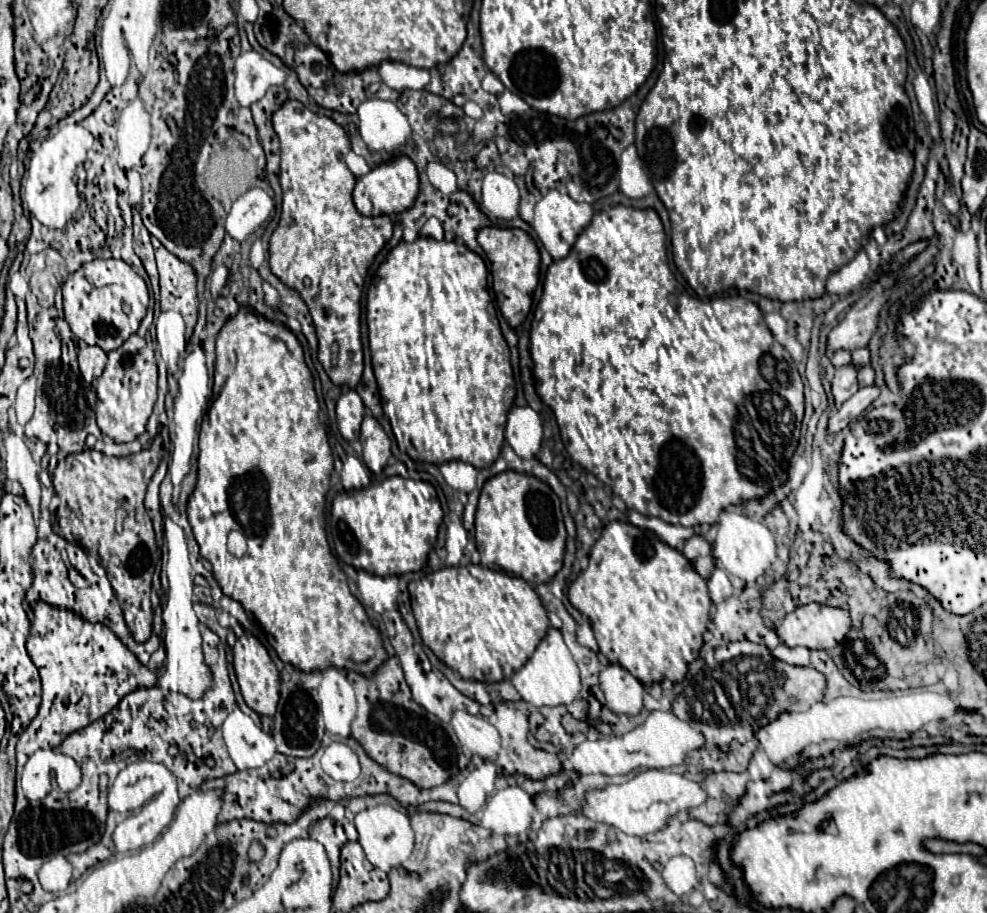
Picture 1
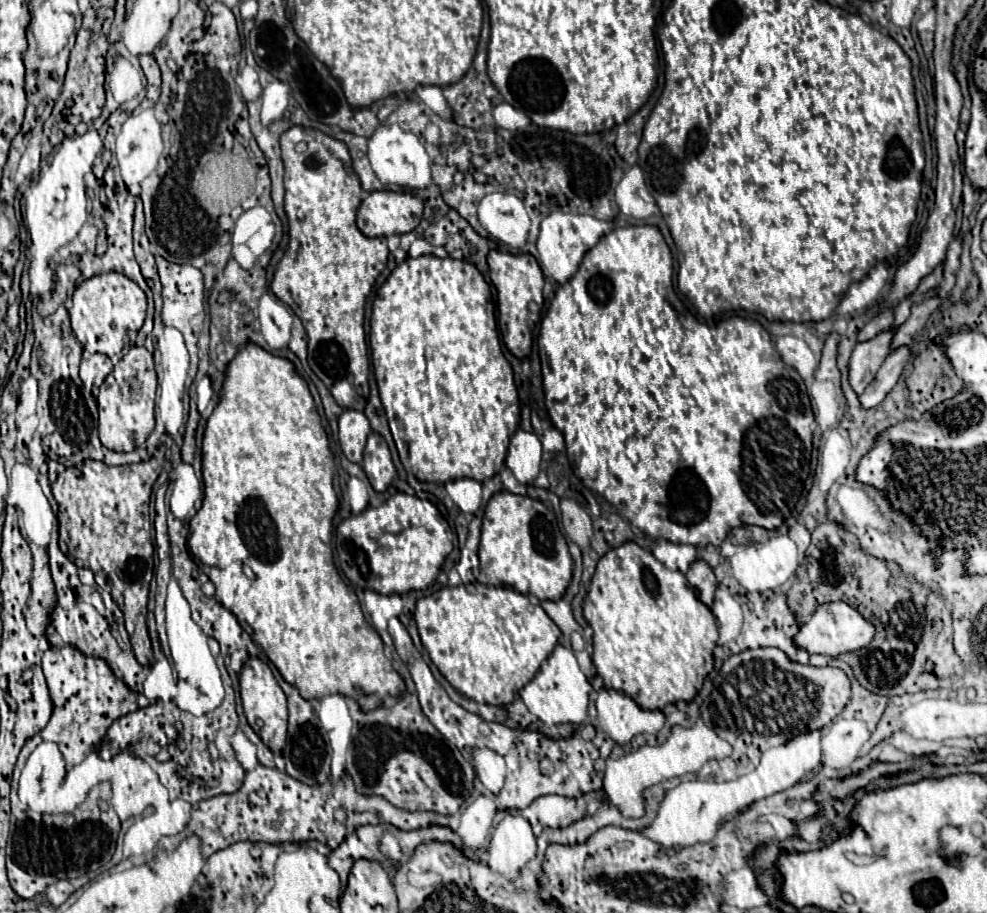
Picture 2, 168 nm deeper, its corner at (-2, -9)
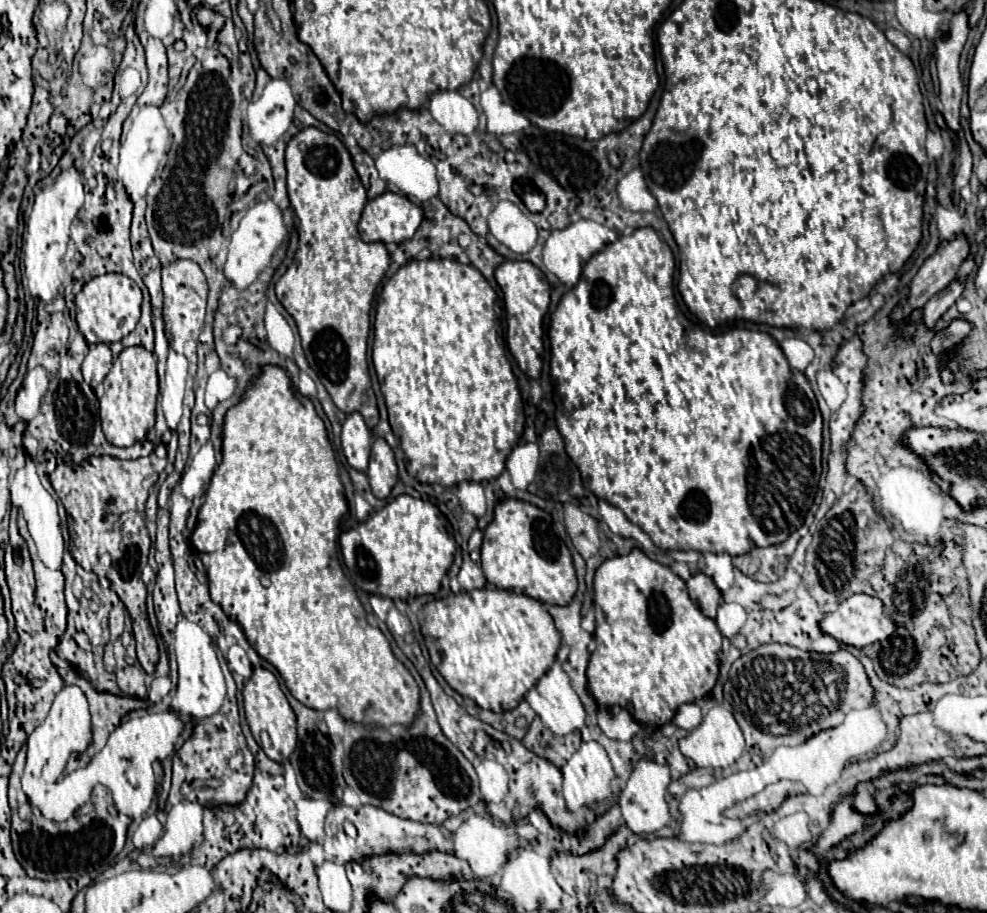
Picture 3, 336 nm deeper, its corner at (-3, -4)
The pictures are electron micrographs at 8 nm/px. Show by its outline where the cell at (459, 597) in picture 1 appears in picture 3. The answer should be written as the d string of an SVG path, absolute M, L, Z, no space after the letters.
M466 590L440 600L432 600L424 606L424 626L422 634L430 652L430 660L436 670L446 678L446 682L460 694L470 696L480 708L492 712L506 712L520 704L530 686L546 674L552 666L558 646L560 632L554 626L552 616L546 612L544 604L508 590Z

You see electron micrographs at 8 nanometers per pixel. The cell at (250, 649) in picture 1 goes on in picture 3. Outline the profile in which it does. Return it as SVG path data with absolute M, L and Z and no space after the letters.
M256 666L252 676L244 682L242 694L244 694L246 720L252 730L254 740L262 746L262 750L268 754L268 758L272 758L276 762L284 762L296 746L296 716L294 716L284 692L280 690L278 678L270 670Z

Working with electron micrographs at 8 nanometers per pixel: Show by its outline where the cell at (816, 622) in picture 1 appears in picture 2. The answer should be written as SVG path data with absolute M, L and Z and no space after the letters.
M825 603L815 611L815 615L809 623L801 625L801 631L797 633L795 643L799 647L807 649L809 653L825 653L825 655L837 657L841 653L867 647L871 643L873 635L875 635L873 623L867 621L857 609L853 609L847 603Z

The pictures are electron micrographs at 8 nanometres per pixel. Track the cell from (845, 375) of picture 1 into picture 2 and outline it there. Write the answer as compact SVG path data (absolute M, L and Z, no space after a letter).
M881 331L869 341L861 341L855 345L851 361L849 361L849 381L857 395L865 391L865 387L873 381L877 369L885 361L891 351L891 339L895 331Z

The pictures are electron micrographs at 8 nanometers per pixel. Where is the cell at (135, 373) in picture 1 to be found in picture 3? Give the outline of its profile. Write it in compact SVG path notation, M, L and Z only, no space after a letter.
M130 346L114 360L110 374L104 378L104 393L99 398L99 416L106 440L114 446L132 446L146 438L154 428L154 406L158 396L156 358L142 346Z

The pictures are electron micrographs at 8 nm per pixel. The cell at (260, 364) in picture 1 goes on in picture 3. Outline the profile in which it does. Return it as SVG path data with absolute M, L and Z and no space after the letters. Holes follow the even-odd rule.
M272 364L260 366L260 374L254 376L254 384L242 394L240 402L236 406L232 406L224 416L222 462L214 470L208 492L204 494L204 504L198 512L196 530L192 532L192 546L196 548L200 560L206 566L206 572L208 572L210 596L216 604L222 606L222 610L230 618L234 618L242 626L250 646L280 672L288 690L304 706L310 706L314 710L336 708L336 710L342 710L342 716L346 720L354 720L354 722L378 722L382 726L392 726L392 724L404 724L406 726L406 722L414 722L414 714L418 712L420 690L418 690L416 680L408 672L408 668L392 654L390 644L388 644L386 636L380 632L380 628L372 628L368 624L364 606L362 606L354 586L348 582L348 578L342 572L342 566L340 566L340 560L338 560L338 526L340 526L340 520L346 512L348 512L348 502L344 498L344 486L338 478L338 466L336 466L336 460L334 460L334 452L332 452L324 422L316 414L314 404L310 400L308 400L308 406L304 402L300 402L298 392L294 388L294 382L292 382L292 378L288 376L288 372L284 368L272 366ZM260 576L268 576L270 584L264 586L260 582Z

